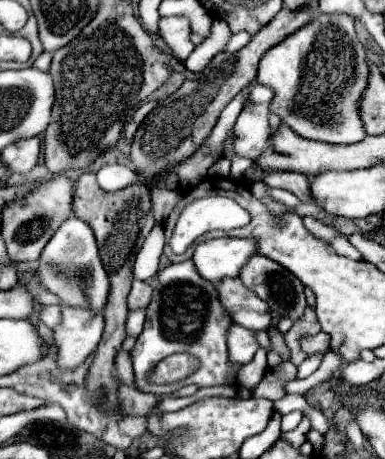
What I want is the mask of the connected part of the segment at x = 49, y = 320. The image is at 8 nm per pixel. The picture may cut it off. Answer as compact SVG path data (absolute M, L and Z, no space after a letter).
M50 305L50 307L44 307L44 309L42 309L40 319L42 319L42 323L44 323L46 327L54 329L54 325L60 325L60 315L62 315L60 307L58 307L58 305Z

